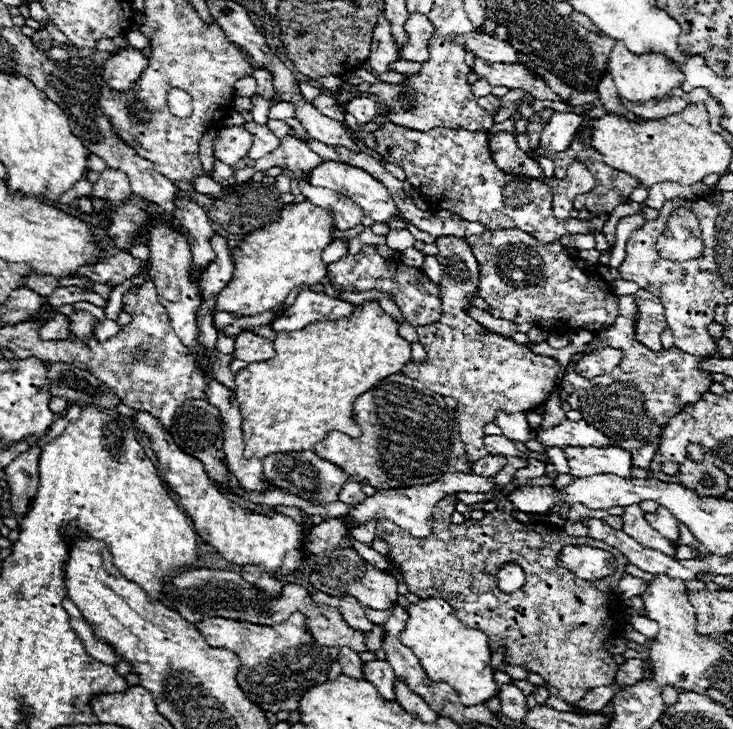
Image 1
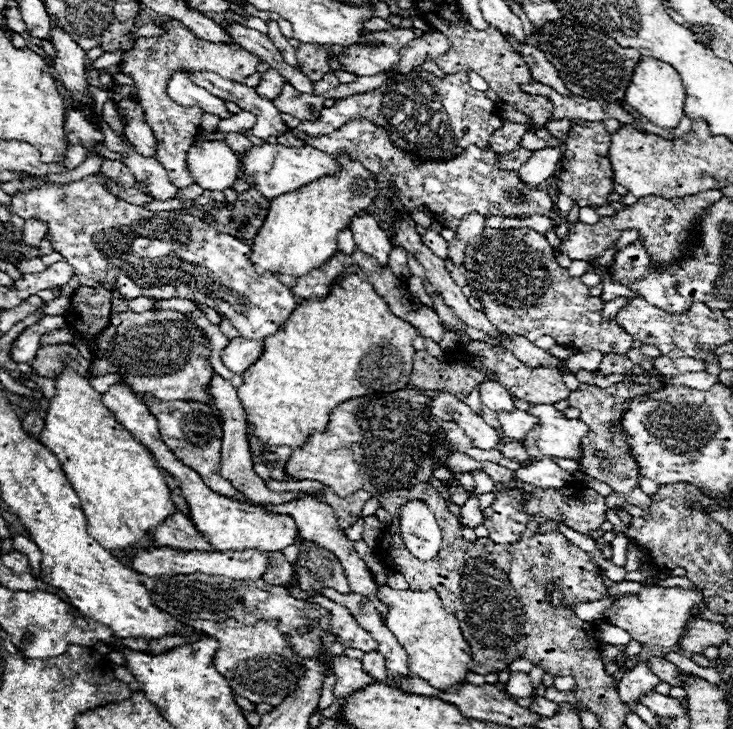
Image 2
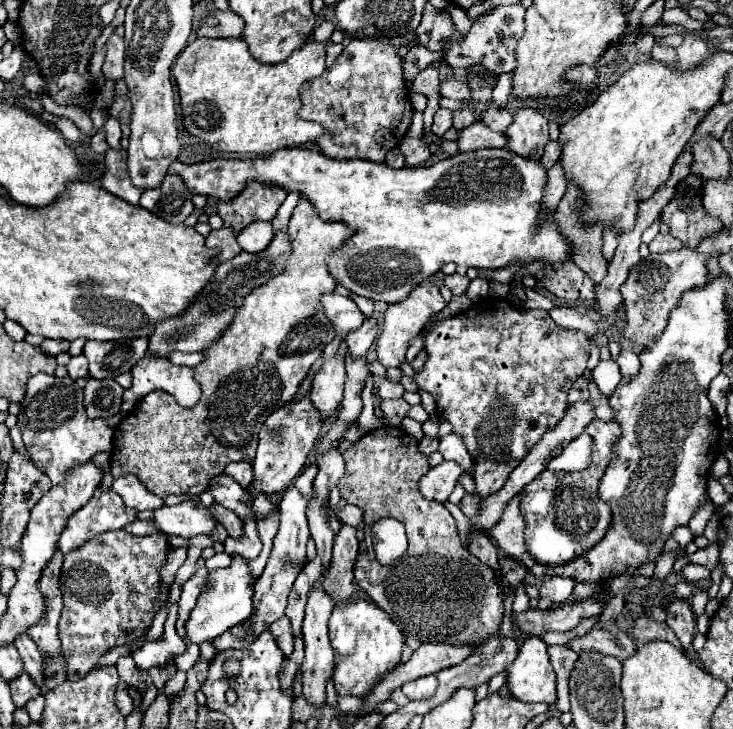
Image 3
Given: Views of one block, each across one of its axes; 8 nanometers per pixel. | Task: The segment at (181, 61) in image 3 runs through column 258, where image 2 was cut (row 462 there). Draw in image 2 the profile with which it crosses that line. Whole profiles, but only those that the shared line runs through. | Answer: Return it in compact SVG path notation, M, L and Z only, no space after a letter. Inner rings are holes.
M64 368L56 376L56 394L48 404L44 420L46 426L40 432L40 442L62 462L66 478L70 480L82 502L88 534L106 550L122 550L134 544L136 540L142 540L148 530L164 522L174 512L168 486L160 470L156 468L154 456L150 454L150 450L146 450L146 446L136 442L134 436L122 424L116 422L114 414L104 406L102 394L90 386L88 378L76 374L70 368Z

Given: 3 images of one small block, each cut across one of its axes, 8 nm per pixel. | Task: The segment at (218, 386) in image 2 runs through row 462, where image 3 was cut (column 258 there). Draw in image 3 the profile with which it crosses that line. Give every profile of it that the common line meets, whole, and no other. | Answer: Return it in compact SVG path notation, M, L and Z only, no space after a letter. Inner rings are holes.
M256 222L238 234L238 244L242 246L244 252L256 254L256 252L262 252L270 244L272 238L274 238L272 224L270 222Z

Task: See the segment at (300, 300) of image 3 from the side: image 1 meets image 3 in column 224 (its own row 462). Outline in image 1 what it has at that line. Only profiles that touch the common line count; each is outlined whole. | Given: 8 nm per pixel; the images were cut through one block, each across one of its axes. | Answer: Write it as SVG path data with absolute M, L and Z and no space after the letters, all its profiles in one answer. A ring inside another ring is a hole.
M392 374L380 380L380 384L364 392L364 396L358 396L354 404L354 420L362 430L360 438L352 440L346 434L330 432L314 446L314 452L324 460L336 464L348 476L356 476L360 482L370 484L376 490L432 484L446 472L470 472L466 450L458 434L456 412L444 404L444 396L428 390L420 380L412 380L402 374Z

